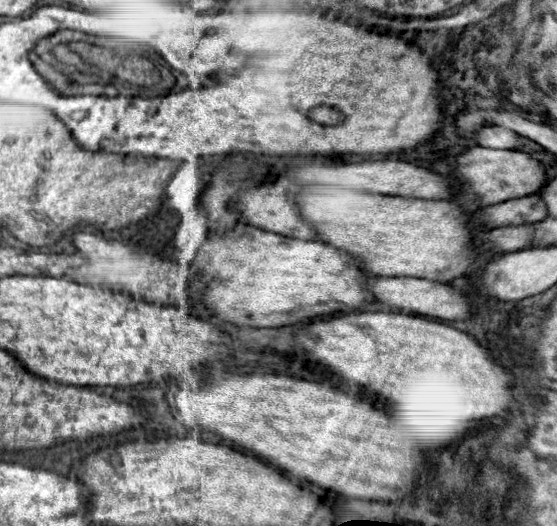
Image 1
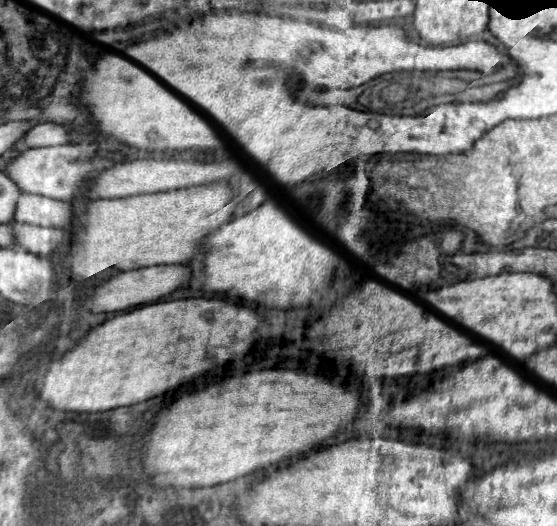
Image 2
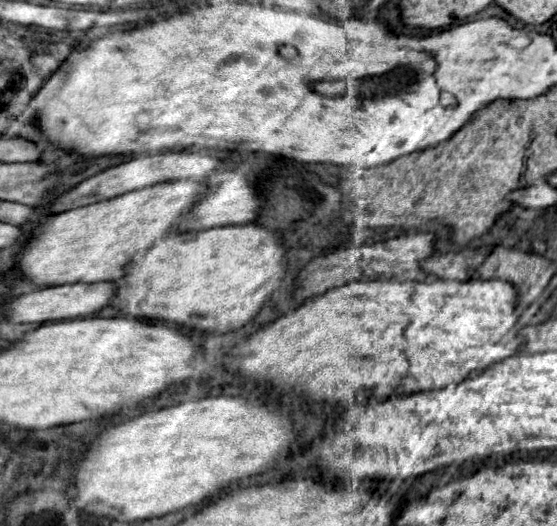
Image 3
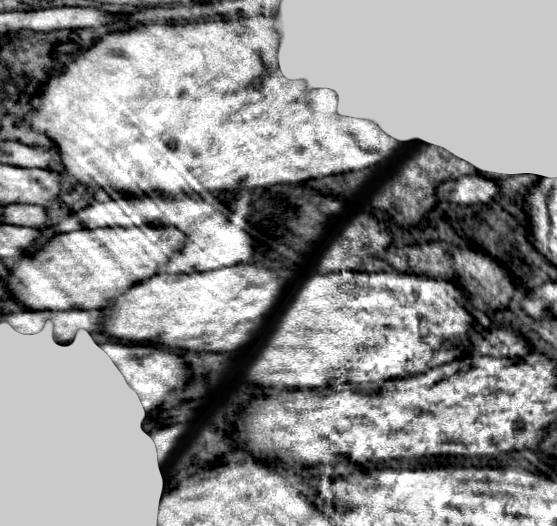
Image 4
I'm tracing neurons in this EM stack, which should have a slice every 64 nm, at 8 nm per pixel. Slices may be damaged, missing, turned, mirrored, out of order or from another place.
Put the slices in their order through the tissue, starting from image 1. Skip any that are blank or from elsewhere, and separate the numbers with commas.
1, 2, 3, 4

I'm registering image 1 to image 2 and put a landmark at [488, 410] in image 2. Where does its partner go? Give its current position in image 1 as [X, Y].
[84, 427]

